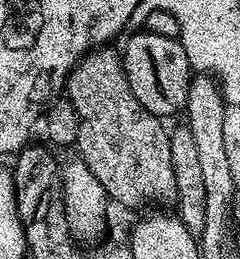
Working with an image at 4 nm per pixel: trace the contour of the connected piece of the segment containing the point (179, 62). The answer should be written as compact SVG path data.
M145 30L130 35L125 37L126 45L121 45L120 55L128 86L132 86L132 94L136 94L136 98L140 98L140 106L152 114L163 118L174 116L177 112L179 115L188 102L188 86L192 79L188 54L181 39L160 38L160 34Z

